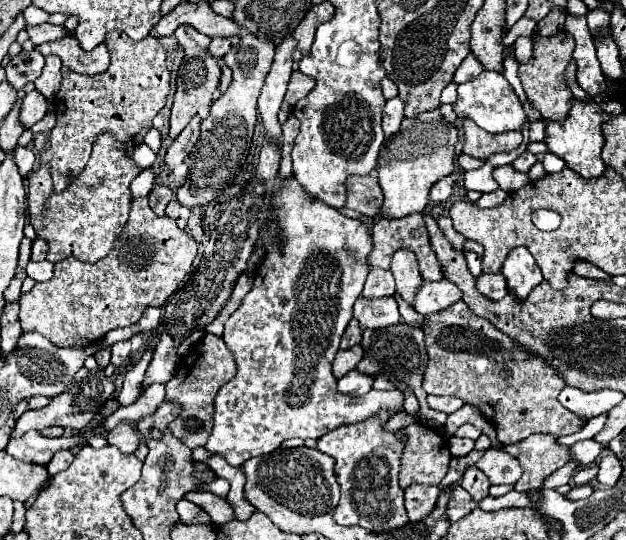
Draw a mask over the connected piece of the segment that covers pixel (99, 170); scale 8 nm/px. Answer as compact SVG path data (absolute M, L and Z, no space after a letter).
M100 133L94 141L90 161L86 169L72 181L72 185L64 193L54 193L52 189L52 179L50 179L50 165L40 165L38 169L30 171L26 175L28 179L28 209L30 209L30 225L36 229L36 235L42 237L48 243L48 261L58 263L66 257L76 257L88 263L100 261L104 255L108 255L114 247L114 241L118 239L130 211L132 203L132 193L130 193L130 183L132 179L142 171L132 159L134 155L134 145L122 143L114 139L110 133Z

